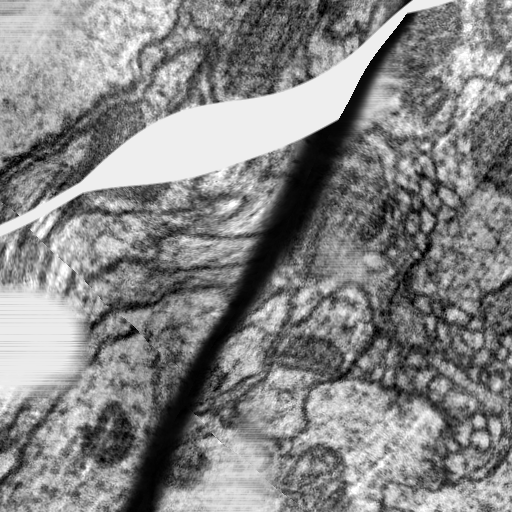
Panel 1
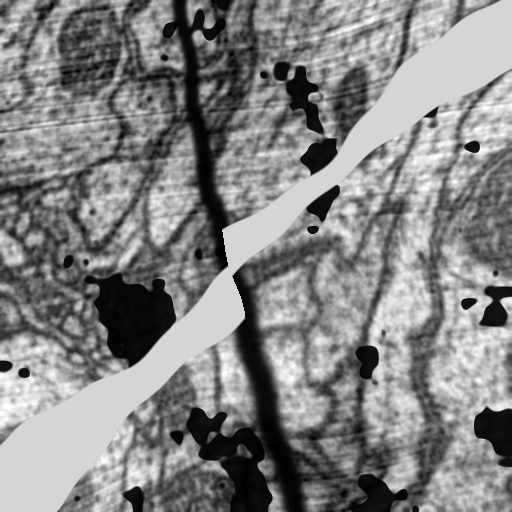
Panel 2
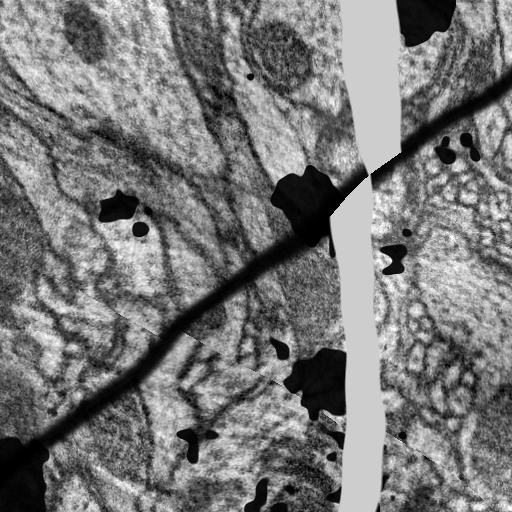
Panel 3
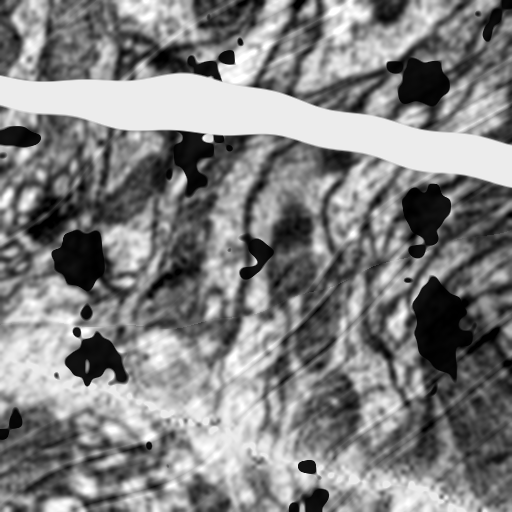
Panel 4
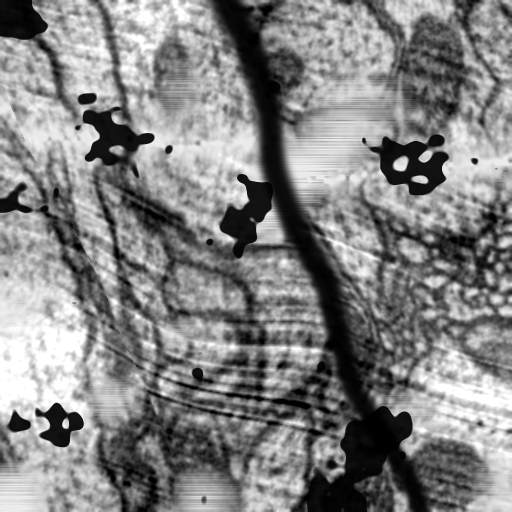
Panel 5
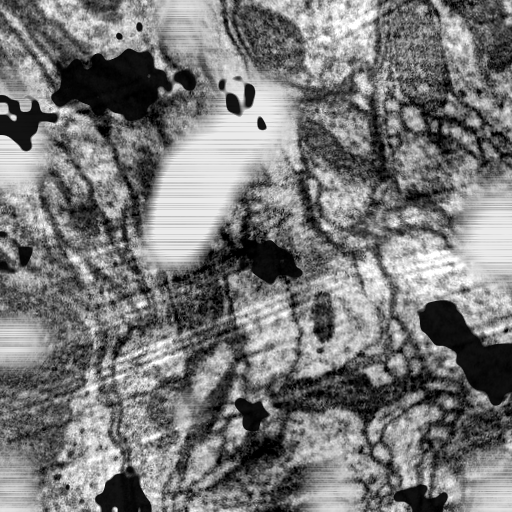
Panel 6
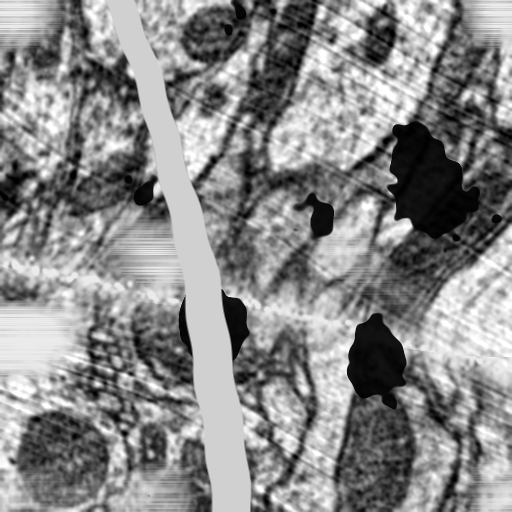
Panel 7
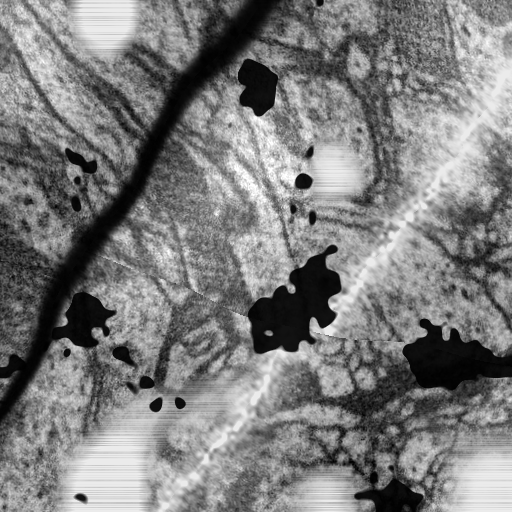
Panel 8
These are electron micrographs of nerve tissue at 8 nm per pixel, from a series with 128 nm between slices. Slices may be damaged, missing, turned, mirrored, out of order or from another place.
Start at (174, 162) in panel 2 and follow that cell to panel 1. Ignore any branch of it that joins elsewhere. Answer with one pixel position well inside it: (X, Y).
(227, 361)

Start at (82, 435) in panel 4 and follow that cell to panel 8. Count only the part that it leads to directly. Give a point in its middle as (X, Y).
(416, 454)

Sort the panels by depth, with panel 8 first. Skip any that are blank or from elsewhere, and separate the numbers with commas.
8, 6, 4, 3, 7, 1, 5, 2

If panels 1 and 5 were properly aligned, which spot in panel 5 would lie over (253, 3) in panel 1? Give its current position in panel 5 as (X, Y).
(157, 461)

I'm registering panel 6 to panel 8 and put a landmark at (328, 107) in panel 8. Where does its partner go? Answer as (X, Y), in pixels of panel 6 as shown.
(326, 128)

